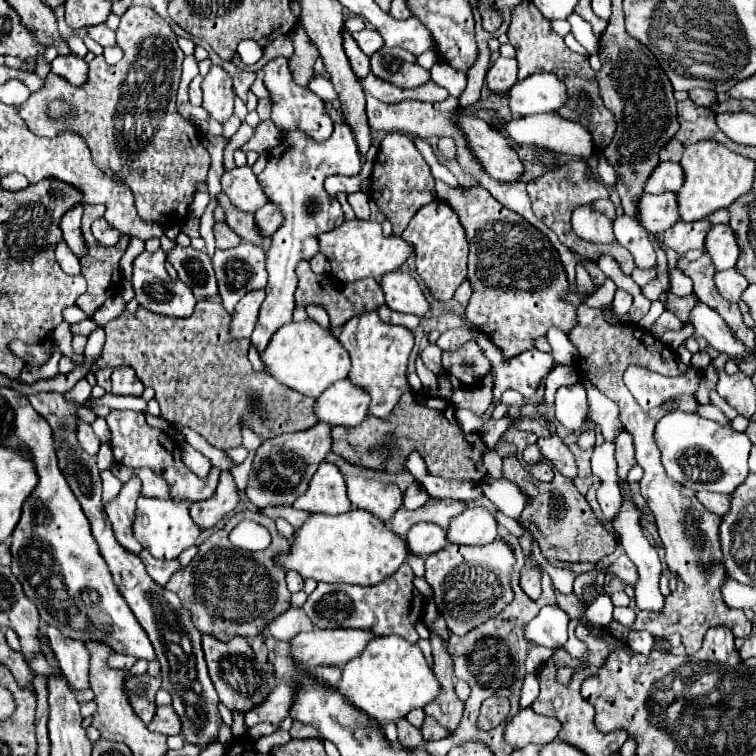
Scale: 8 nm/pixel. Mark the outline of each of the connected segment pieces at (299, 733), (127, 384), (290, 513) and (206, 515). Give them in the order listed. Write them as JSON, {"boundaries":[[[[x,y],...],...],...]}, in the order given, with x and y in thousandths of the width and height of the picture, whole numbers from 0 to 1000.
{"boundaries":[[[[388,955],[385,974],[388,976],[417,976],[417,974],[422,976],[422,968],[414,960],[406,960],[406,958],[398,958],[398,955]]],[[[163,484],[149,489],[147,505],[149,505],[149,516],[147,516],[149,521],[168,524],[171,519],[187,519],[189,521],[189,516],[192,516],[192,511],[189,511],[189,505],[184,505],[181,495],[173,487],[163,487]]],[[[369,669],[369,672],[348,672],[348,680],[353,680],[356,685],[377,685],[388,701],[393,704],[401,690],[406,690],[406,685],[411,685],[414,680],[406,675],[390,675],[388,669]]],[[[292,624],[284,653],[274,661],[250,667],[250,677],[253,677],[253,685],[258,688],[258,693],[266,701],[271,701],[271,698],[282,698],[287,690],[292,690],[303,677],[308,677],[313,672],[313,667],[316,667],[316,648],[308,638],[308,630],[306,630],[306,624]]]]}

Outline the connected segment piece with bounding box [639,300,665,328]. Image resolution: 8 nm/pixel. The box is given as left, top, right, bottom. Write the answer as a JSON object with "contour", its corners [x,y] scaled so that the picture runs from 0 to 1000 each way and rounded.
{"contour":[[[864,397],[864,399],[861,399],[861,410],[851,418],[851,423],[845,426],[845,431],[851,431],[851,434],[861,434],[861,429],[874,418],[877,410],[880,410],[880,405],[874,402],[874,397]]]}

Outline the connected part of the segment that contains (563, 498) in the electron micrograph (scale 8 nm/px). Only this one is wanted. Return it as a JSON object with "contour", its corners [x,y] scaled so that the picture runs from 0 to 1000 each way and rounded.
{"contour":[[[675,602],[673,606],[665,608],[665,630],[671,630],[673,635],[684,635],[684,643],[700,653],[700,667],[694,669],[694,675],[687,685],[687,693],[694,698],[694,706],[689,709],[687,720],[692,722],[692,728],[700,738],[700,743],[689,759],[689,778],[694,780],[694,786],[700,791],[713,791],[713,786],[716,786],[716,762],[713,762],[716,751],[708,749],[708,743],[702,741],[702,712],[710,714],[721,738],[737,738],[745,743],[776,741],[776,743],[790,746],[798,735],[808,733],[816,722],[811,704],[806,704],[803,696],[790,688],[790,683],[779,672],[774,656],[766,653],[761,640],[755,635],[745,632],[734,618],[731,622],[734,628],[729,638],[713,638],[687,614],[681,602]]]}

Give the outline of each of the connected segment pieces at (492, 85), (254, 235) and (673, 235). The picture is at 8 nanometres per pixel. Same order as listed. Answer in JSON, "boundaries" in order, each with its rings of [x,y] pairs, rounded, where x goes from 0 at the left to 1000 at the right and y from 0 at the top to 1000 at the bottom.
{"boundaries":[[[[657,77],[644,93],[644,114],[652,122],[668,124],[673,114],[684,108],[684,79],[681,77]]],[[[295,254],[287,259],[287,267],[298,278],[298,294],[319,312],[320,317],[332,320],[348,331],[353,331],[358,325],[358,320],[353,315],[348,315],[348,310],[343,307],[343,299],[332,280],[321,280],[313,272],[308,272],[306,265]]],[[[938,291],[925,294],[896,294],[888,304],[877,310],[877,320],[890,328],[898,339],[909,331],[933,331],[933,315],[940,304]]]]}

